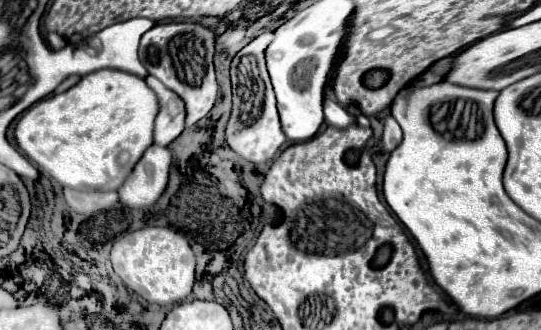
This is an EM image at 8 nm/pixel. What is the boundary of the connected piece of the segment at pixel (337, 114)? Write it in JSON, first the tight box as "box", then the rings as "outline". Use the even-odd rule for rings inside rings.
{"box":[324,100,357,129],"outline":[[[326,100],[324,102],[324,122],[326,122],[326,126],[345,129],[351,124],[357,123],[357,118],[350,115],[338,102]]]}

